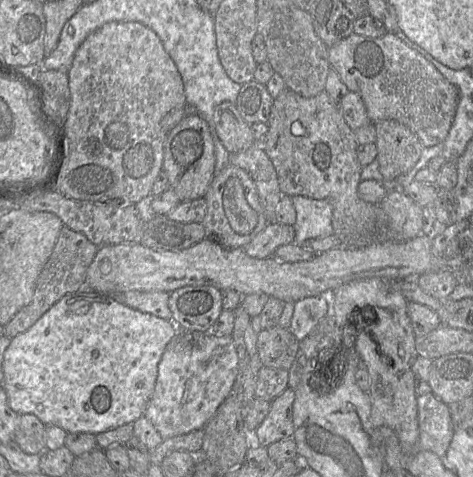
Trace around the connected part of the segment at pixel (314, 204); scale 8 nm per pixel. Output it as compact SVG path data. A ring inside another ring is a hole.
M293 196L296 210L295 244L301 245L309 239L325 238L334 234L332 226L333 206L326 199L311 199Z

